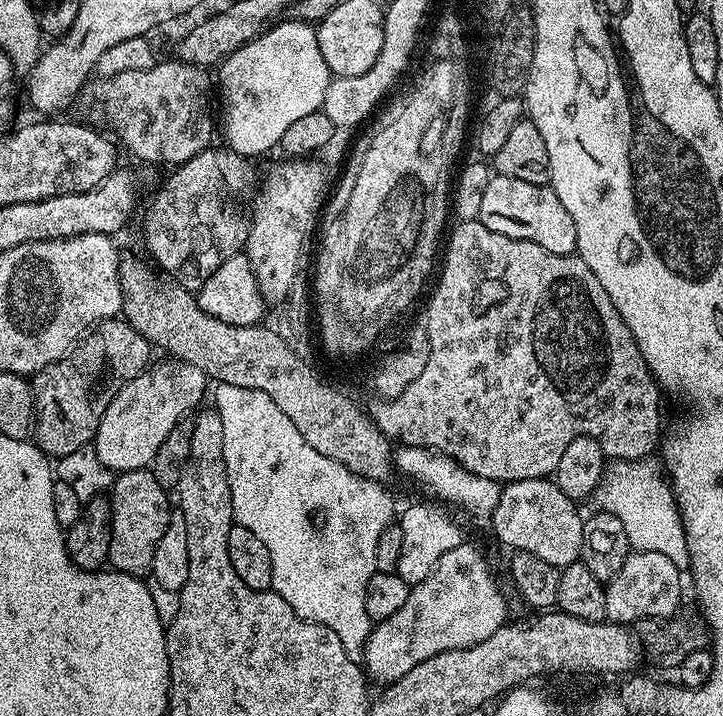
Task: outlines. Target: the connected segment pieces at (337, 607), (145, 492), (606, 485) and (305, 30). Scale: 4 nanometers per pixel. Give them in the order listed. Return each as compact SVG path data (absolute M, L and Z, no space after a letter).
M216 384L214 390L216 390L214 407L222 418L222 454L226 458L226 474L230 482L232 518L235 523L246 526L246 530L254 530L254 534L258 534L258 538L266 542L266 550L270 550L270 566L272 567L271 591L286 598L294 614L298 614L304 620L313 620L316 624L334 630L334 634L342 638L342 646L346 646L348 653L354 658L359 657L374 627L374 621L366 614L366 586L372 575L377 572L376 551L382 530L386 530L394 520L391 494L384 489L385 485L381 481L368 480L365 476L359 476L346 466L342 466L342 462L334 462L334 458L326 458L326 454L318 454L318 450L314 450L314 446L310 446L306 438L302 438L298 426L294 426L294 422L290 422L290 418L286 418L286 414L278 410L270 394L262 394L262 390L246 390L242 386L230 386L229 384Z
M147 467L120 472L113 479L110 487L112 532L108 564L115 571L141 578L147 577L151 573L154 546L158 546L158 538L162 538L162 534L166 534L166 526L174 511L173 501L171 504L168 496L170 496L169 489L162 487L158 478L154 478L154 474Z
M655 459L617 460L609 463L604 477L594 493L595 507L601 512L614 514L626 526L629 545L637 552L666 554L674 566L681 570L689 567L688 546L684 523L676 505L671 487L666 486L666 476Z
M281 19L260 33L238 50L234 50L219 65L218 76L218 120L224 123L223 143L232 151L257 158L263 152L275 149L280 143L282 133L298 118L314 114L324 107L326 90L332 79L329 67L318 50L315 27L307 20Z

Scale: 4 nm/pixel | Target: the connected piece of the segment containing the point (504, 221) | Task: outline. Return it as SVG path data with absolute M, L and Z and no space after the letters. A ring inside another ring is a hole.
M492 175L482 197L482 210L479 222L486 230L494 230L494 234L506 234L506 238L518 238L526 242L534 242L550 254L571 256L578 246L578 230L574 228L574 218L570 218L570 210L562 206L558 194L548 184L522 182L518 178Z

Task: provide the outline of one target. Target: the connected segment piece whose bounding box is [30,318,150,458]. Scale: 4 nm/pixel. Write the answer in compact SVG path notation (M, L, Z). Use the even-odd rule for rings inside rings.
M113 318L91 329L67 356L35 373L31 377L30 383L32 404L36 408L34 417L36 447L49 458L59 458L72 454L74 450L78 450L84 445L91 445L99 422L102 421L102 416L106 413L106 408L110 406L115 395L131 379L149 367L148 351L150 351L148 340L142 338L142 334L138 334L138 330L134 330L134 326L130 326L128 321L123 318Z

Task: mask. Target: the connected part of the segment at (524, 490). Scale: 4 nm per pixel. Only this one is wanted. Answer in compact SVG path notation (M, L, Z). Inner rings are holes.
M548 478L514 480L503 485L498 506L492 511L492 532L508 550L529 552L555 568L579 561L585 517L580 516L577 501L571 500Z

